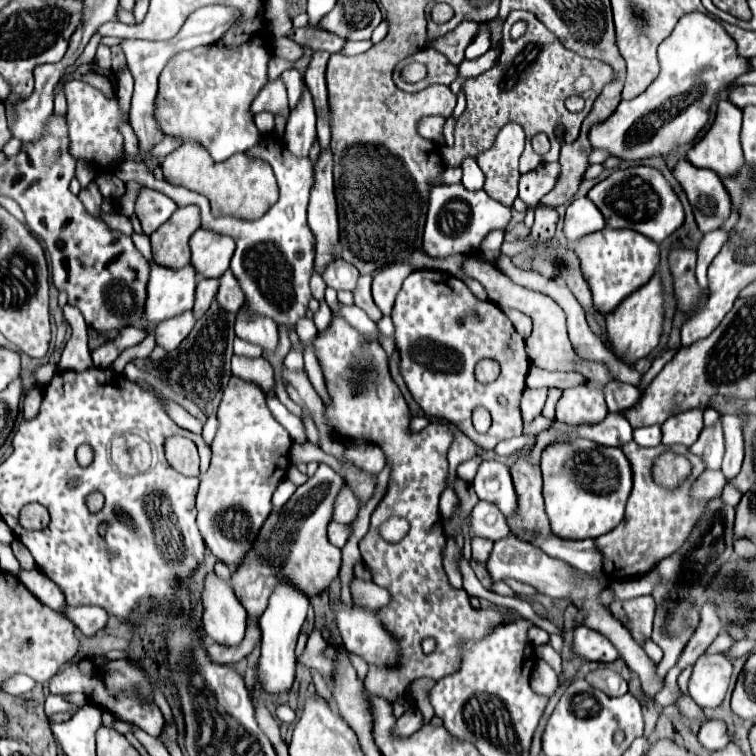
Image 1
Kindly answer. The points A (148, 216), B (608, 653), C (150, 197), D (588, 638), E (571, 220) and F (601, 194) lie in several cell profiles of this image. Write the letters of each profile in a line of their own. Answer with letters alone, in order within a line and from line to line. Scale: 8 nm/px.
A C
B D
E
F

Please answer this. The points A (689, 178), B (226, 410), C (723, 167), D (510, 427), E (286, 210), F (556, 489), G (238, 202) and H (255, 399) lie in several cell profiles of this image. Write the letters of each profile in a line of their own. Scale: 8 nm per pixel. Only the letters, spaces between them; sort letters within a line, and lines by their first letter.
A
B H
C
D
E
F
G

